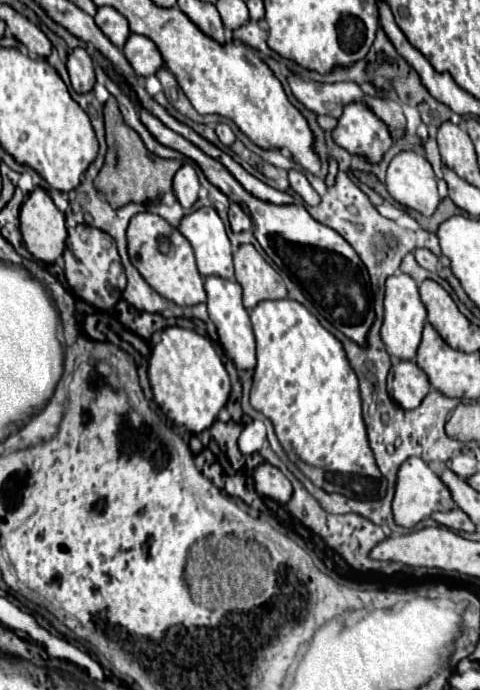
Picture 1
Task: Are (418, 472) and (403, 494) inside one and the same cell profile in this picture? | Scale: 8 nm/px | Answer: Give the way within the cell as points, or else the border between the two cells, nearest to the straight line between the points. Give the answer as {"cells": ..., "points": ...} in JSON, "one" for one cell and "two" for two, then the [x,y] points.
{"cells":"one","points":[[414,482]]}

